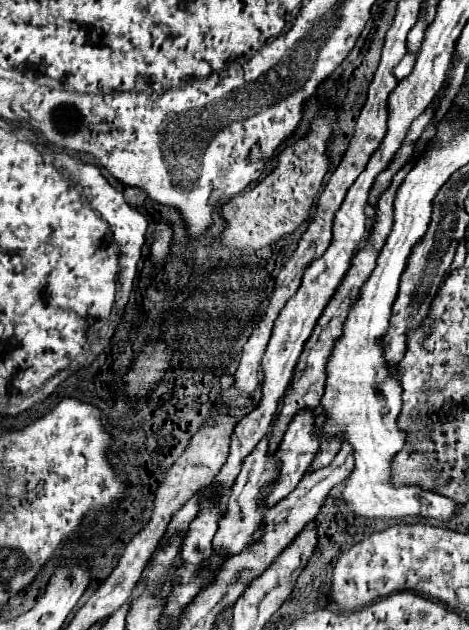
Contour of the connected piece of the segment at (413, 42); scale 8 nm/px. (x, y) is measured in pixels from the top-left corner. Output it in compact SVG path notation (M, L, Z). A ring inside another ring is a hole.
M418 20L416 22L416 26L410 30L410 34L408 34L408 52L412 52L412 54L416 54L418 52L418 48L422 46L422 38L424 38L424 32L426 32L426 22L424 20Z

